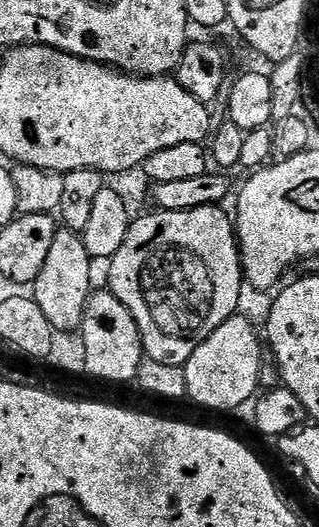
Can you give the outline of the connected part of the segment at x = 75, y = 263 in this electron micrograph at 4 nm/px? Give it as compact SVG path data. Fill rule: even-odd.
M60 227L53 238L53 246L45 257L45 266L41 266L41 274L37 274L33 285L33 298L37 306L41 306L45 318L49 318L56 333L82 329L85 306L93 291L91 267L93 261L89 250L85 250L82 235L72 232L70 228Z

